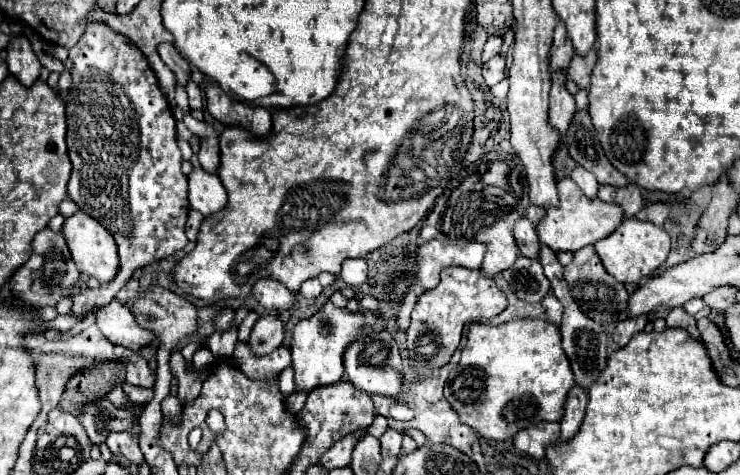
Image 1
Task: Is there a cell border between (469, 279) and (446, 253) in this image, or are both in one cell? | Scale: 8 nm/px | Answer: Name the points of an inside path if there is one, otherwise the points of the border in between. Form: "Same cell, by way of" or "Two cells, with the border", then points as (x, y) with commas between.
Two cells, with the border (426, 291), (432, 290), (433, 288), (436, 288), (439, 285), (440, 273), (443, 268), (463, 267), (468, 268), (469, 270), (480, 269)

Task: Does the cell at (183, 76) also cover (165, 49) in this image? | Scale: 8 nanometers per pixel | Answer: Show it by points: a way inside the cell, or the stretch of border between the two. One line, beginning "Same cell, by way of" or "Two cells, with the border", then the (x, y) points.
Same cell, by way of (171, 63)

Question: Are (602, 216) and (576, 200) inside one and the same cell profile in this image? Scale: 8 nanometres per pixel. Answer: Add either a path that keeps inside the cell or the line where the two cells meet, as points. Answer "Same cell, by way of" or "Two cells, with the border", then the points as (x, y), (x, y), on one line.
Same cell, by way of (586, 209)

